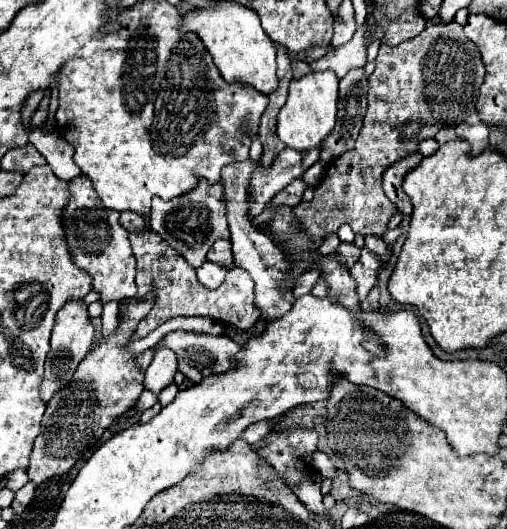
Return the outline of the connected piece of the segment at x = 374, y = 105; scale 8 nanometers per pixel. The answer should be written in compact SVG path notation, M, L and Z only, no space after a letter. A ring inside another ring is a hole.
M457 21L431 25L417 37L403 41L397 47L381 45L379 55L375 59L375 71L369 77L369 109L363 119L363 129L355 141L355 147L343 153L337 161L333 161L327 167L325 179L315 187L313 201L301 201L295 207L295 215L301 221L305 233L313 239L313 243L323 241L329 233L337 233L339 225L343 223L349 223L351 229L361 235L383 235L387 229L387 221L399 213L399 209L395 209L395 205L385 197L381 189L383 173L395 161L401 161L411 153L417 153L419 141L435 137L439 129L457 127L469 115L473 115L483 75L485 69L479 57L479 49L473 41L467 41L463 25L459 25Z

